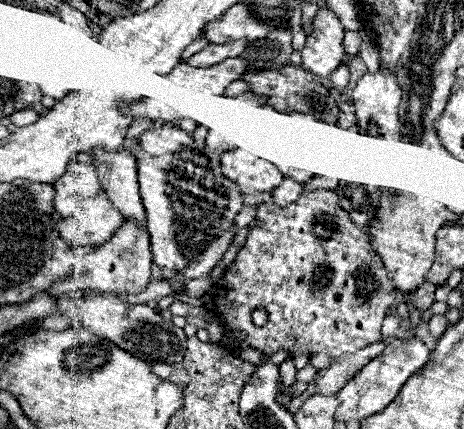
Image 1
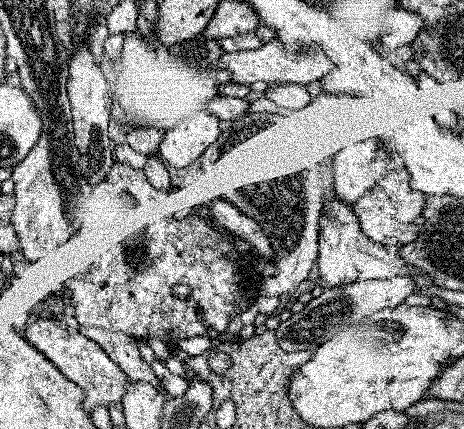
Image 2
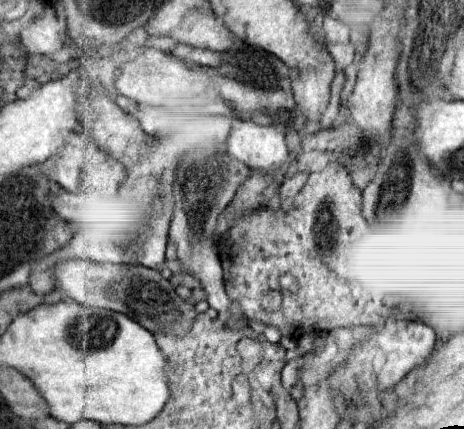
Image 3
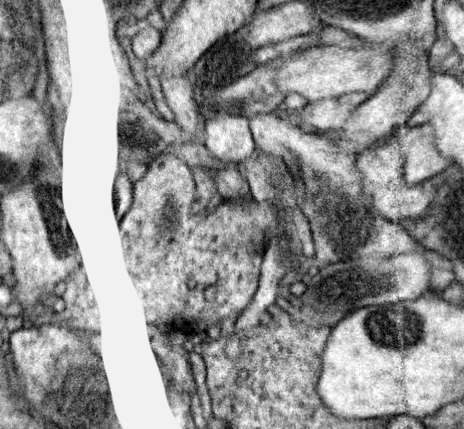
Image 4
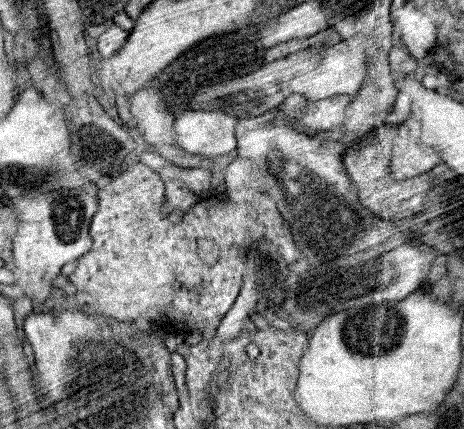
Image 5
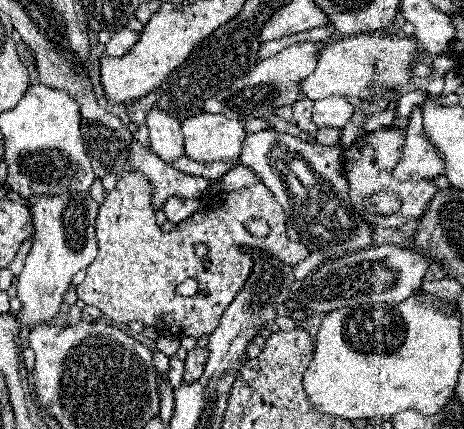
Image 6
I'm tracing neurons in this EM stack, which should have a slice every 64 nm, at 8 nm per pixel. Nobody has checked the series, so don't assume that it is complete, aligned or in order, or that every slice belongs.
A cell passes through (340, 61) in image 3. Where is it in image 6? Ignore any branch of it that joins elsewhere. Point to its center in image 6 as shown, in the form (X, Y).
(122, 42)

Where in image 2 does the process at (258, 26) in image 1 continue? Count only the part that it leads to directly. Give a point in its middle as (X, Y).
(231, 18)

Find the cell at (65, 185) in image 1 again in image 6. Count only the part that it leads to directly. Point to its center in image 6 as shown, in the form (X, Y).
(420, 161)

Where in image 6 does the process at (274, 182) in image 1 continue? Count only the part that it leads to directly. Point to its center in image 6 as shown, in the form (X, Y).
(209, 137)

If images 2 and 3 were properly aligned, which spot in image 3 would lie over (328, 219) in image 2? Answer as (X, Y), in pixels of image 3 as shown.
(158, 198)

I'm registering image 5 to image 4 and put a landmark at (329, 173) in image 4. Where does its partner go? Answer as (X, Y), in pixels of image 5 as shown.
(313, 175)

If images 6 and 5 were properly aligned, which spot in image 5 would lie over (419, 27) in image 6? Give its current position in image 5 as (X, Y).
(408, 24)

